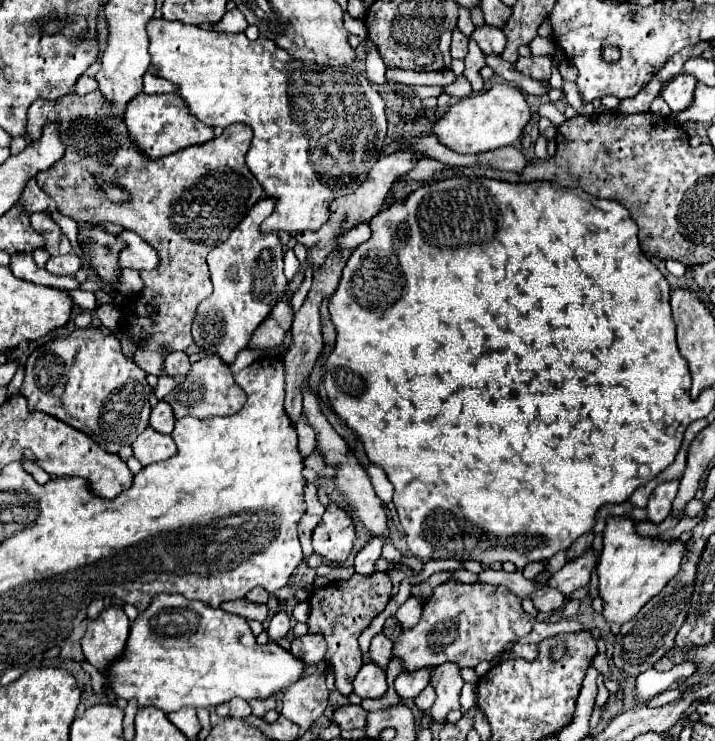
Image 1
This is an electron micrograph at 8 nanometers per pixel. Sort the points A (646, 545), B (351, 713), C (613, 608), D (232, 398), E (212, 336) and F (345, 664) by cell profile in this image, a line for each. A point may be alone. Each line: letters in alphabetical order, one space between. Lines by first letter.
A C
B
D
E
F

